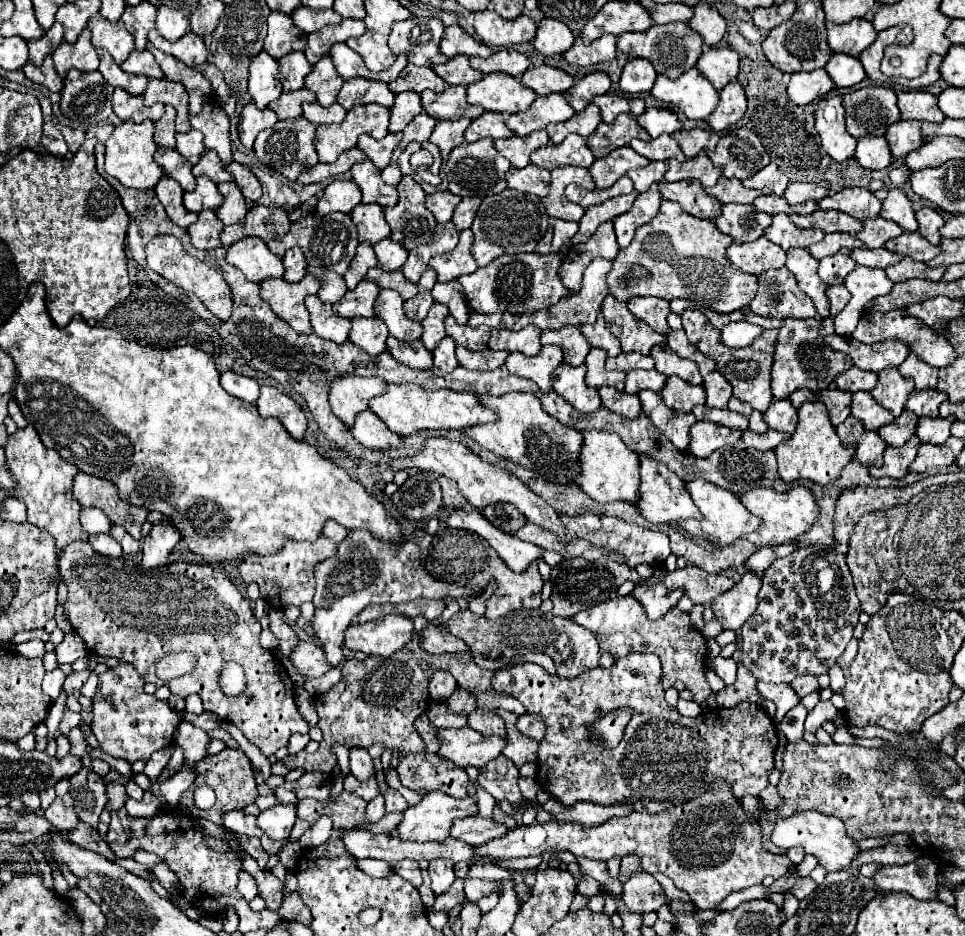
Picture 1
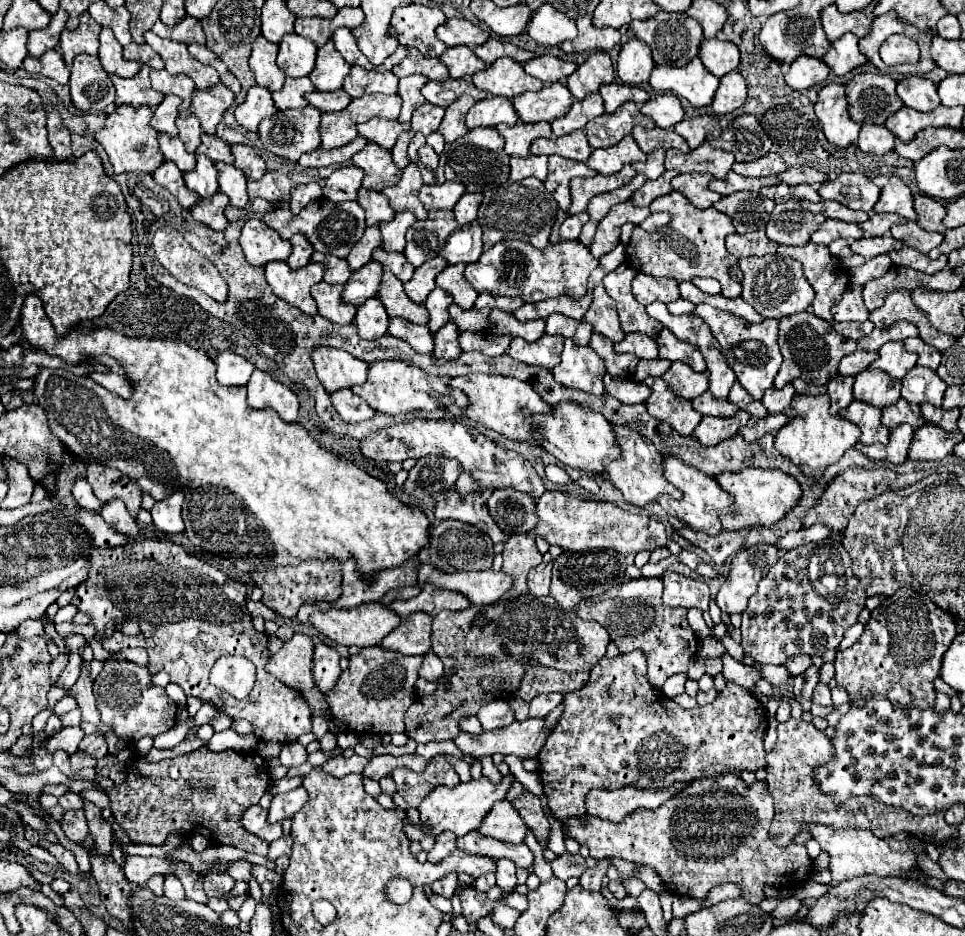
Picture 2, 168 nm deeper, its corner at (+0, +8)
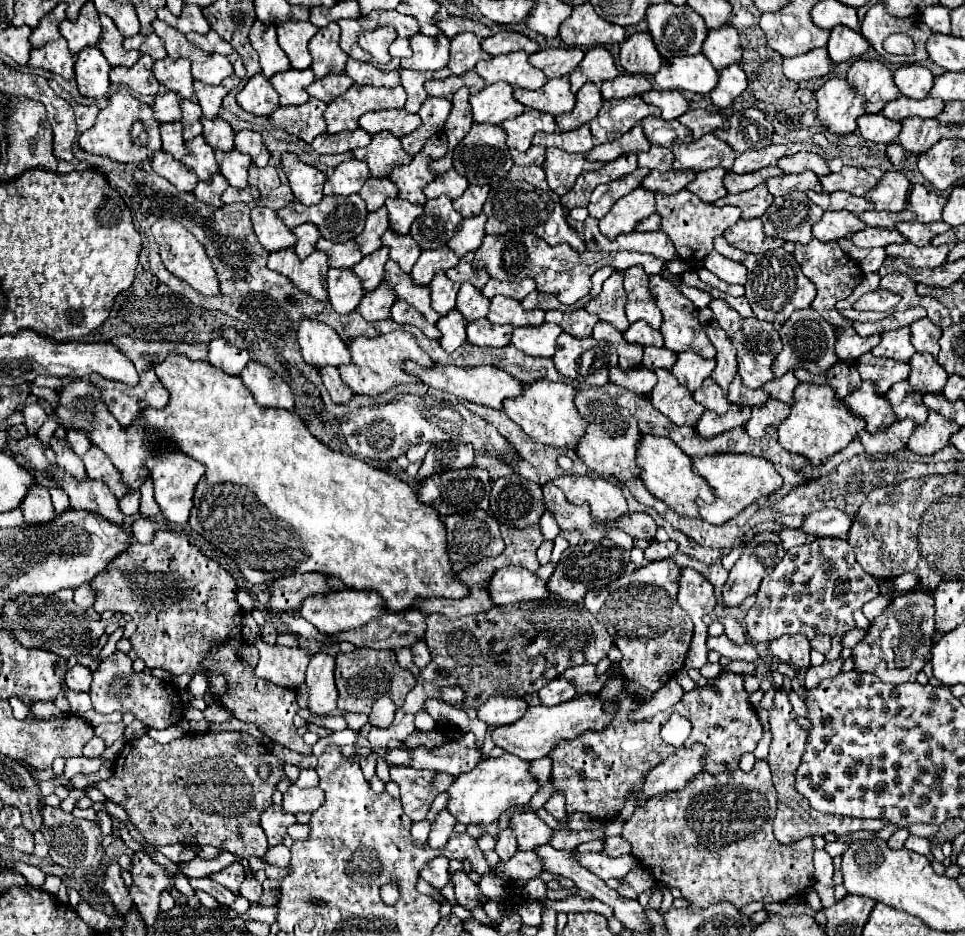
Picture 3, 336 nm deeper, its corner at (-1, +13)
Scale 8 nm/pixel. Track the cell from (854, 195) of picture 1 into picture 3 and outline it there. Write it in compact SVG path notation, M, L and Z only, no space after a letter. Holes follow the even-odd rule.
M842 167L842 171L838 173L824 175L820 183L824 191L848 191L852 195L864 197L868 191L874 189L878 179L860 167Z

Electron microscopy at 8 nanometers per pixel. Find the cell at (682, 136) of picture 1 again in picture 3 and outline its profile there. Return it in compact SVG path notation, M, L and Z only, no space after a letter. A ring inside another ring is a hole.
M694 109L694 111L684 113L680 117L680 123L692 131L694 139L700 139L706 133L724 129L728 125L728 117L722 113L710 113L706 109Z

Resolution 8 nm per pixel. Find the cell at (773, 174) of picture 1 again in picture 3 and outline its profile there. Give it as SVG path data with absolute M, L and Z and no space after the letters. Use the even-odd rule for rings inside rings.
M768 145L764 149L750 149L746 153L742 153L740 157L736 157L732 171L734 173L752 173L758 171L762 167L768 165L776 165L778 159L782 159L786 155L786 147L784 145Z

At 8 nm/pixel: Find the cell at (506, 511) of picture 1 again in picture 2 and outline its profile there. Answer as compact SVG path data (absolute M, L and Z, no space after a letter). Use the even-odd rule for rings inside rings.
M493 490L487 508L497 526L507 534L529 532L537 524L535 500L519 490Z

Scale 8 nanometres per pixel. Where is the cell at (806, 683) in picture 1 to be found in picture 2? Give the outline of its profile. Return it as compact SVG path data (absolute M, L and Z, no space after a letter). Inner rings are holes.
M797 656L797 658L791 658L789 662L785 662L785 668L791 672L791 676L799 676L799 674L803 674L811 664L813 664L813 662L811 662L809 656Z

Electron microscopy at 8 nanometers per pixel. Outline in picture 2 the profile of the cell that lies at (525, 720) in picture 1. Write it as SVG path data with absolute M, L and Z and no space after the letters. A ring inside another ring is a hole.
M557 692L535 696L529 704L529 718L545 718L555 706L561 704L561 698L563 694L557 694Z

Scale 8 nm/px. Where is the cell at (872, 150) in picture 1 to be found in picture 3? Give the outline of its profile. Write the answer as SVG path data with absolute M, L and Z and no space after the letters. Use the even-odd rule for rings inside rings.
M864 113L856 119L856 123L860 135L874 143L894 143L900 133L900 123L886 119L882 113L874 113L874 115Z

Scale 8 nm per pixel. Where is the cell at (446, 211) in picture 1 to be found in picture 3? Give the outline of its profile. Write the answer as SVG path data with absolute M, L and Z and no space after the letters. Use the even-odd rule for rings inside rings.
M448 169L444 175L436 177L432 183L426 185L424 195L428 199L436 199L440 195L448 195L448 197L456 199L456 197L460 197L466 191L466 187L468 187L466 177L458 175L454 169Z

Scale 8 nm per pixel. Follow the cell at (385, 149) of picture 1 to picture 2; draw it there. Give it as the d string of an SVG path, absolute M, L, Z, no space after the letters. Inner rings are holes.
M373 118L373 120L357 126L359 136L367 138L369 142L375 142L383 150L391 150L395 146L399 134L405 132L407 128L409 128L409 124L401 124L397 120L379 120L379 118Z

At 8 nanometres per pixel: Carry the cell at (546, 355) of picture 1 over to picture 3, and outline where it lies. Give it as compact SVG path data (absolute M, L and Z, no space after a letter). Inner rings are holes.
M544 323L542 327L516 327L512 333L512 345L534 357L552 357L560 333L562 329L554 323Z

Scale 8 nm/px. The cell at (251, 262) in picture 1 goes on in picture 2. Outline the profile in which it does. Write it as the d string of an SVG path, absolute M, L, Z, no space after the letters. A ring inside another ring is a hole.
M249 218L245 222L239 244L245 252L245 260L251 266L265 266L267 262L287 260L291 254L291 244L275 230L265 226L265 222L259 218Z

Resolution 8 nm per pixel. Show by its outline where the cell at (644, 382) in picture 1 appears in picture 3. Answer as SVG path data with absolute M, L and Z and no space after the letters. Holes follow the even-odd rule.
M644 347L644 359L642 359L644 367L646 369L658 369L658 367L664 367L664 369L672 369L672 365L676 363L676 353L666 349L666 347Z

